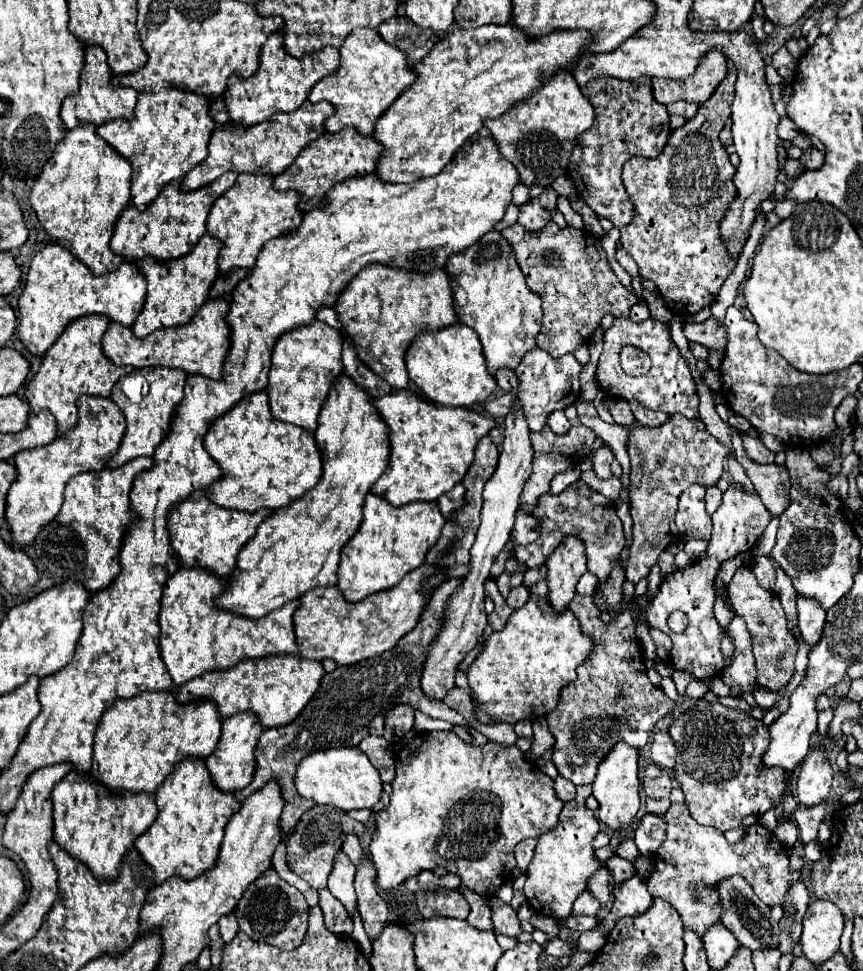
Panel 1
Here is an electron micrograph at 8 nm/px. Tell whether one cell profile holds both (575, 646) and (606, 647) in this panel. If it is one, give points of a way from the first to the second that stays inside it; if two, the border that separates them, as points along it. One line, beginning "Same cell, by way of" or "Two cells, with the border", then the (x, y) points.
Two cells, with the border (559, 698), (561, 690), (577, 679), (577, 668), (582, 666), (586, 659), (589, 659), (595, 645), (594, 640), (582, 629), (575, 613), (568, 607)

